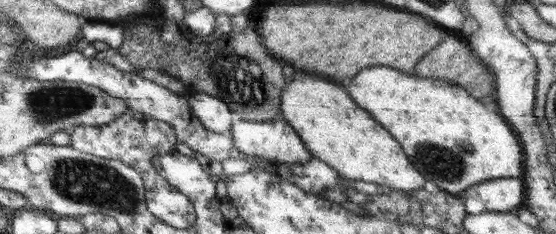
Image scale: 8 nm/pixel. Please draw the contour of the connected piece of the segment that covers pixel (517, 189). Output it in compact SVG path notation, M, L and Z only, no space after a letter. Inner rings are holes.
M501 178L477 184L462 193L462 198L478 197L490 212L513 212L525 204L525 181L521 178Z

